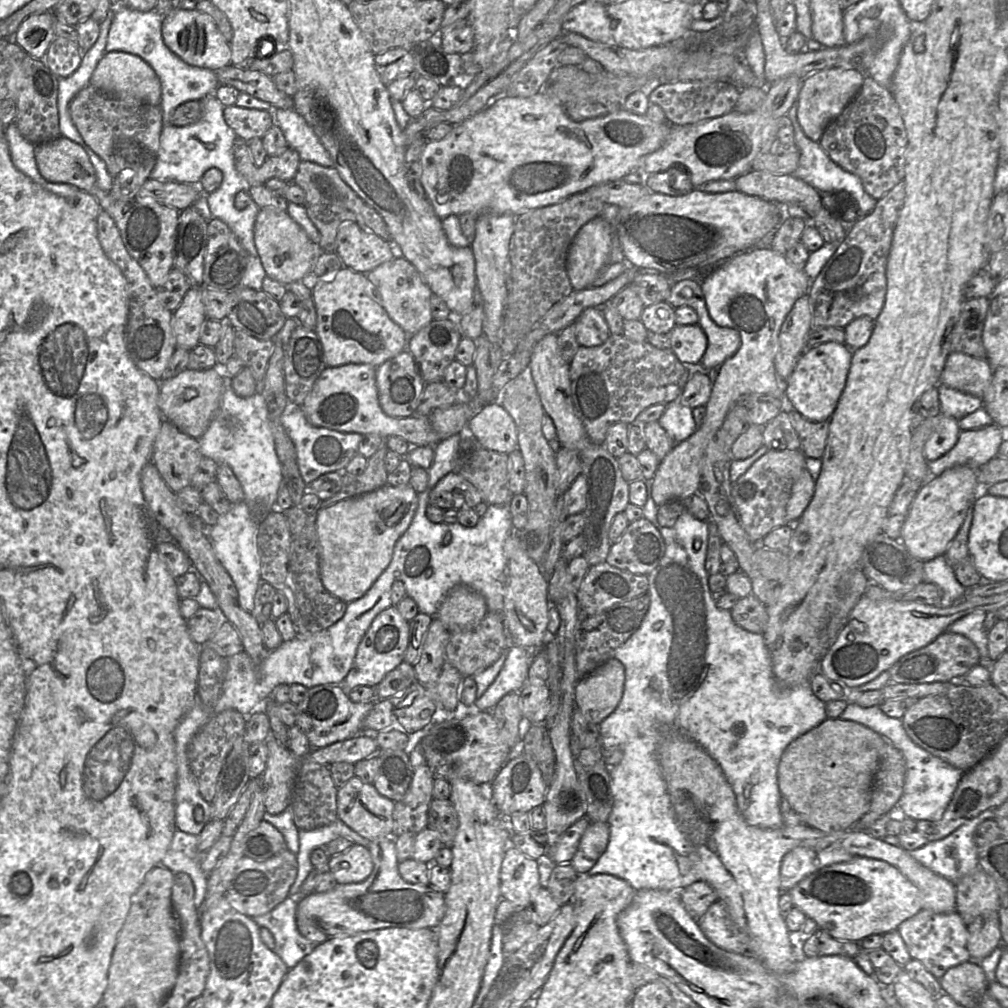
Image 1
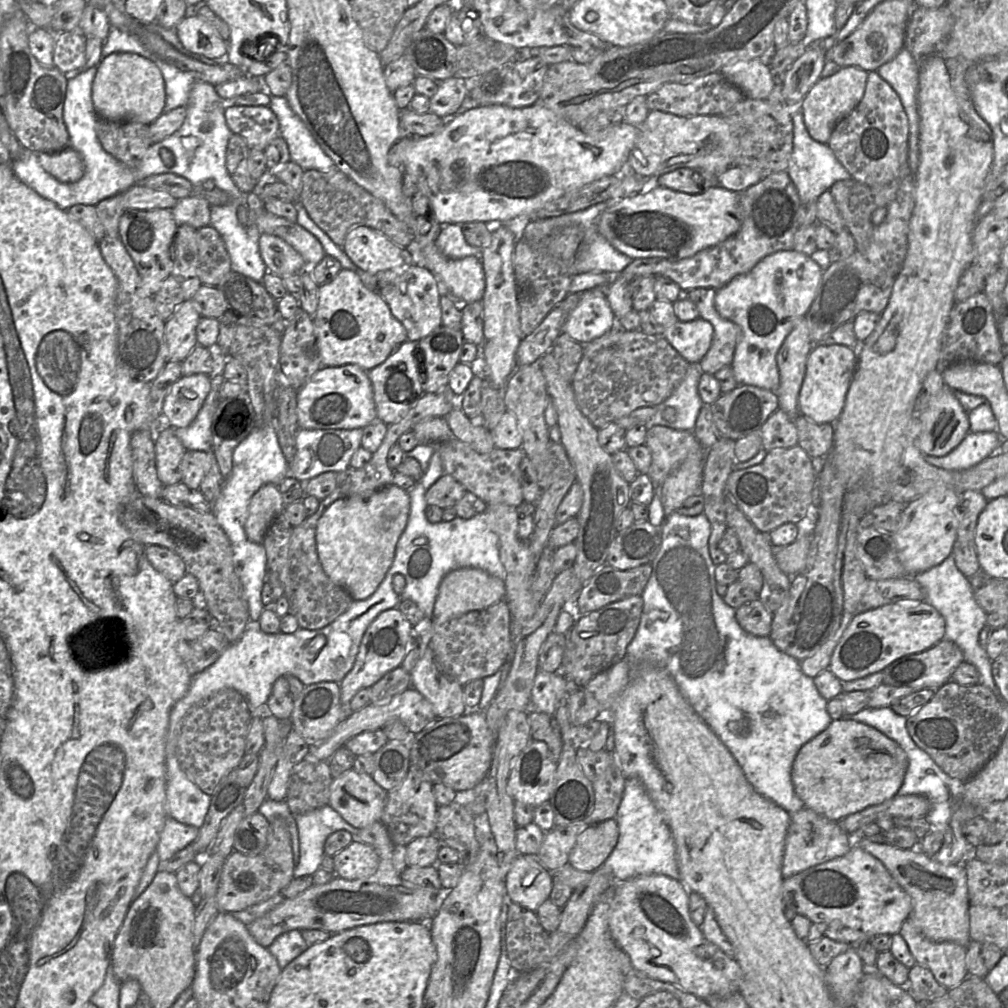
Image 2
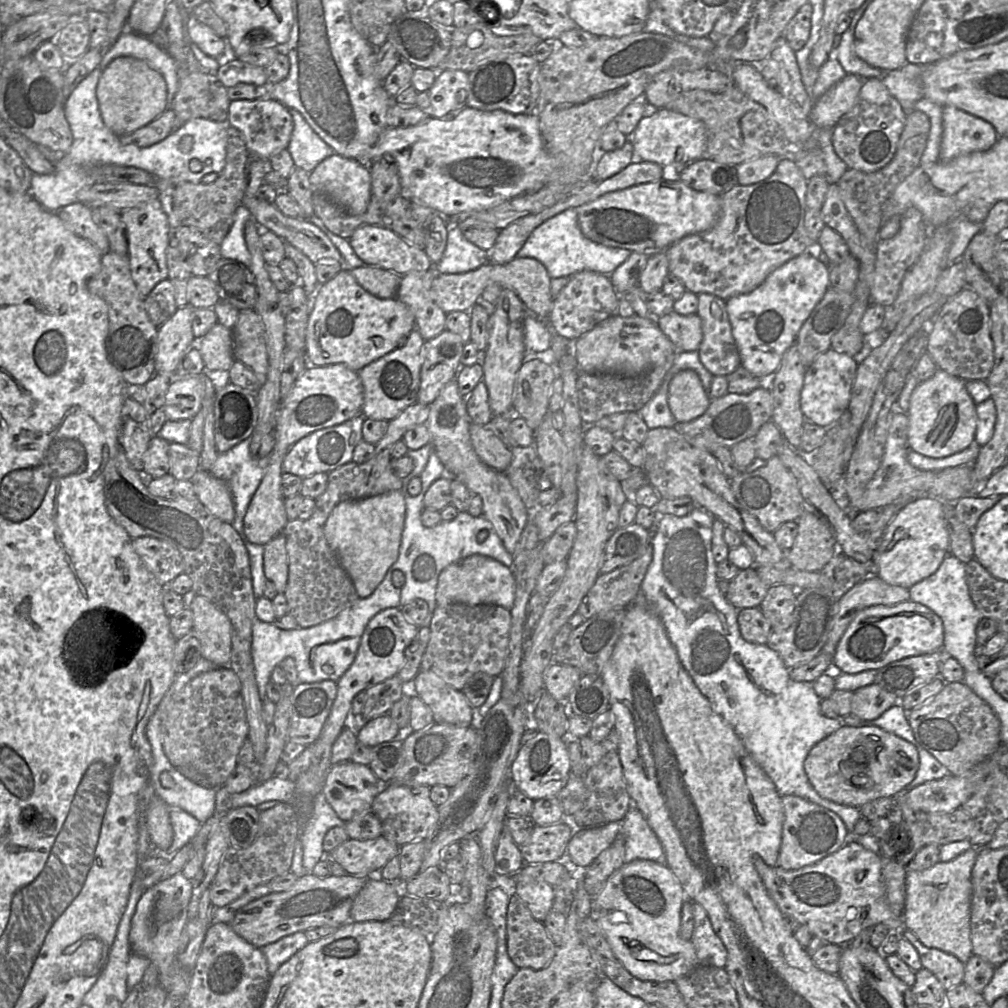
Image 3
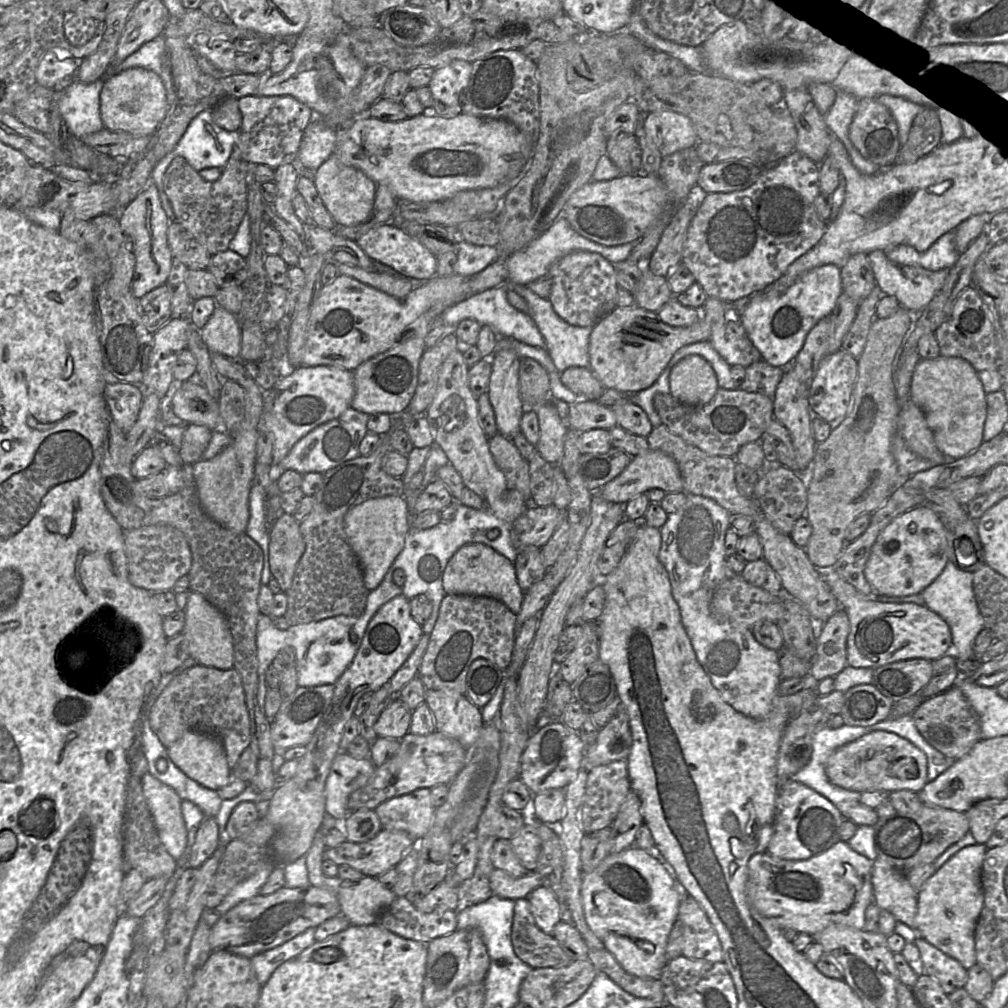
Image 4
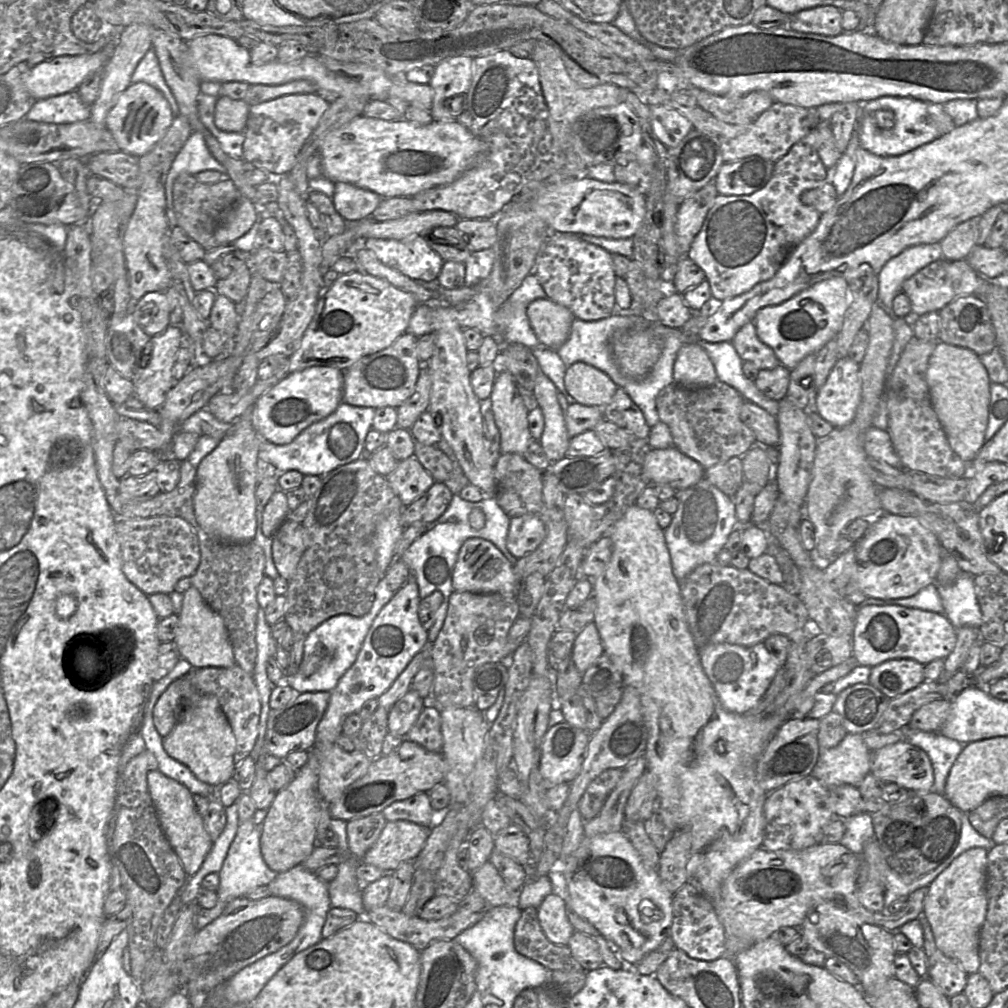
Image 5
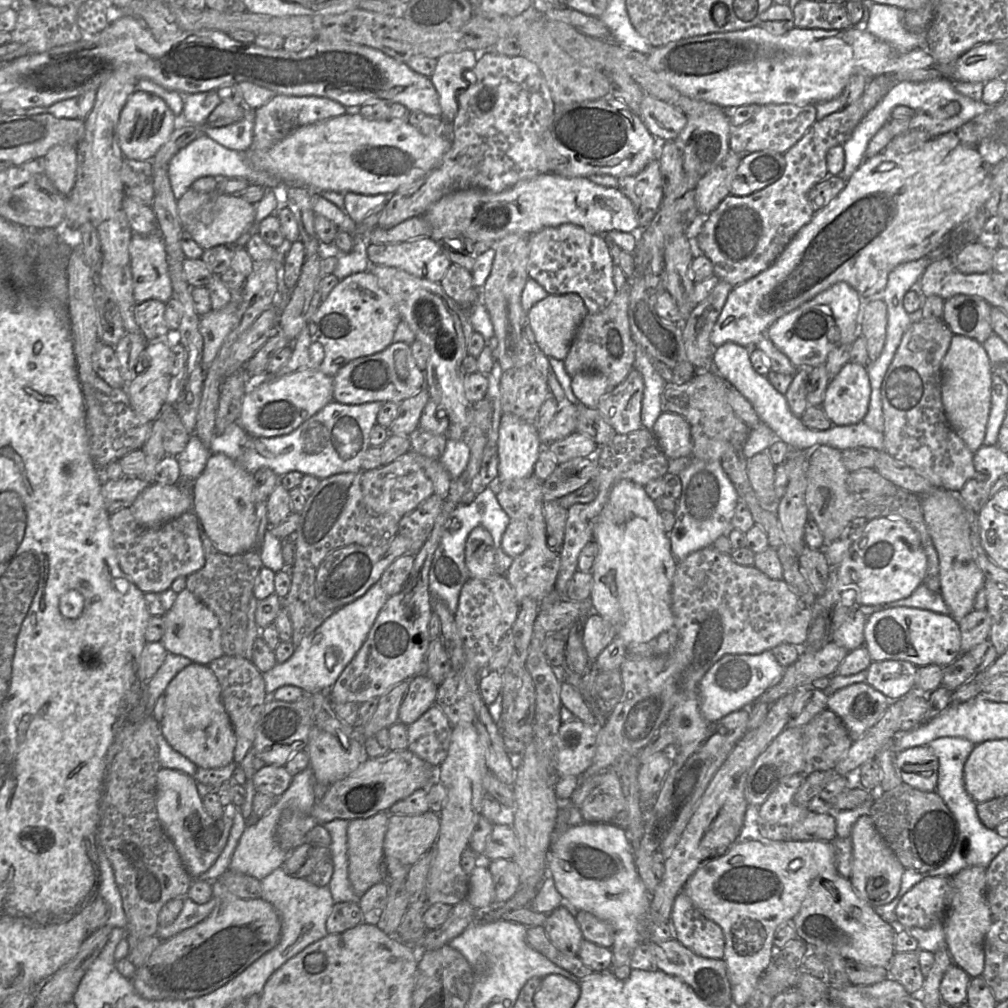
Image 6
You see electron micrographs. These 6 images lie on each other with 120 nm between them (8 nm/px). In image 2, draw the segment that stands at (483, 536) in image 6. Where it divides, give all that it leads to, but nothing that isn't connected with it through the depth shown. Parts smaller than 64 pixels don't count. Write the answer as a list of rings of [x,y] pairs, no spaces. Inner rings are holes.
[[[461,568],[448,573],[441,581],[432,620],[443,624],[470,611],[483,610],[504,600],[505,583],[498,577],[476,568]]]

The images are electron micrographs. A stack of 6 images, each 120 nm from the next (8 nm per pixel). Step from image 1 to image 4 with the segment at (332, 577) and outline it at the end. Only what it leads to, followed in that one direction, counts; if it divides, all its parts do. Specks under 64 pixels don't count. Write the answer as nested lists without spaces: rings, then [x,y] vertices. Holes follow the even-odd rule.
[[[402,496],[371,498],[351,507],[344,516],[346,539],[358,557],[364,584],[369,591],[376,589],[388,569],[403,550],[410,528],[410,515]]]

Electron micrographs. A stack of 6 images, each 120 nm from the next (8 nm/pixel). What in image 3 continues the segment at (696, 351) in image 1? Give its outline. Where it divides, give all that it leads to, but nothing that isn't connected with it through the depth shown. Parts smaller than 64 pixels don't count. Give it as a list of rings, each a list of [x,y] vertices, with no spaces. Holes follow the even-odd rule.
[[[674,311],[656,318],[659,329],[672,341],[678,351],[698,351],[703,339],[698,315],[680,315]]]

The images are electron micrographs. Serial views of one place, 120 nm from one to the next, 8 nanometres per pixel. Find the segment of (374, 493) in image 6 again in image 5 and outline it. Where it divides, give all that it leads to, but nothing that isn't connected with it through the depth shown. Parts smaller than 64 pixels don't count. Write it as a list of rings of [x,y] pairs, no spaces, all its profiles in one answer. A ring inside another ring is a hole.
[[[415,456],[400,460],[385,478],[404,506],[419,499],[435,482]]]

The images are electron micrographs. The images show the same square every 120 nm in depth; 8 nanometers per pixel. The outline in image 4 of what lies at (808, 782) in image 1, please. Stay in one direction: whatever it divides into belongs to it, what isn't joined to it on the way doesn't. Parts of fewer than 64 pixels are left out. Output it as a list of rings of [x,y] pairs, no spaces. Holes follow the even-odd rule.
[[[873,731],[836,749],[826,761],[825,772],[833,785],[850,791],[862,793],[878,790],[886,792],[910,790],[919,793],[928,783],[927,768],[926,755],[909,740],[892,732]]]

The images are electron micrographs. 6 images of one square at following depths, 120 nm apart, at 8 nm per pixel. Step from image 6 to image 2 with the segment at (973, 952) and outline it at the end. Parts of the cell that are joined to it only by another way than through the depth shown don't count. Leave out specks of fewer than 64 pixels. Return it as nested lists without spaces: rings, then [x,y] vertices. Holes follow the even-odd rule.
[[[868,837],[854,844],[879,859],[894,880],[909,895],[912,903],[910,919],[921,933],[932,941],[950,941],[967,948],[969,935],[969,899],[964,864],[944,865],[917,849],[902,849],[877,843]]]

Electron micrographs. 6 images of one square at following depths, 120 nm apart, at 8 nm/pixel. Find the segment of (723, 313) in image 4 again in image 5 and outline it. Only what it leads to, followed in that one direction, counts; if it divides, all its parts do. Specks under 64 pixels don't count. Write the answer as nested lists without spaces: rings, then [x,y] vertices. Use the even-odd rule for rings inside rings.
[[[753,322],[742,326],[731,343],[743,361],[753,362],[760,370],[773,369],[781,364],[773,349],[759,339]]]

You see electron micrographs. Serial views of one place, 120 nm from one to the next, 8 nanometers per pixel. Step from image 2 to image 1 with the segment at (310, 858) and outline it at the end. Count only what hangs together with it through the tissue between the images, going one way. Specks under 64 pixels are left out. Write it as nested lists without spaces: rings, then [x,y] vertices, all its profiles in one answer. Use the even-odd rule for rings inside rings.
[[[340,819],[313,830],[299,829],[299,851],[297,852],[298,871],[296,879],[289,890],[290,897],[298,898],[301,895],[301,885],[308,874],[314,869],[310,860],[311,852],[316,848],[324,848],[329,842],[338,837],[347,838],[354,844],[360,844],[368,849],[371,843],[371,841],[360,836]]]

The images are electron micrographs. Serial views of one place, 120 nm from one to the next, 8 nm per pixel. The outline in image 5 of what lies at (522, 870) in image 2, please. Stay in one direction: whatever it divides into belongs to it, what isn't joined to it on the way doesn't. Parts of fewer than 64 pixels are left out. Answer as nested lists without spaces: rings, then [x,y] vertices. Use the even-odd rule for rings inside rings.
[[[555,893],[547,895],[537,908],[539,924],[545,936],[554,944],[568,945],[575,932],[567,917],[567,905]]]

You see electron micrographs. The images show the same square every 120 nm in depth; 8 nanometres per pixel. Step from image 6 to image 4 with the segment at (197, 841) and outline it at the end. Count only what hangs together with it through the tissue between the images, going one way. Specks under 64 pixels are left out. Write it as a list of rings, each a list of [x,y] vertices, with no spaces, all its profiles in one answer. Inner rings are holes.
[[[146,773],[142,780],[146,799],[159,839],[166,851],[180,859],[187,846],[187,829],[181,811],[182,799],[176,791]]]

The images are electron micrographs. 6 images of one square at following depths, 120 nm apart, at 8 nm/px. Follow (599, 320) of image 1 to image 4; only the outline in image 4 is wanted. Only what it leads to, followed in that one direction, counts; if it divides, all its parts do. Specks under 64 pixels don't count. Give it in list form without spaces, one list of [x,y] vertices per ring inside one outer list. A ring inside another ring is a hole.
[[[573,252],[552,265],[547,277],[552,282],[548,300],[557,315],[570,325],[594,326],[617,307],[619,285],[614,264],[597,253]]]

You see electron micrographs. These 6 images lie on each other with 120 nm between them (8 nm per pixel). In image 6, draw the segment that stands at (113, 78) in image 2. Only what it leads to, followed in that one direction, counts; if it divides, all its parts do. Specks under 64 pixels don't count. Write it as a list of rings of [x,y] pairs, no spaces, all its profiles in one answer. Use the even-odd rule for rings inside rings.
[[[135,90],[121,110],[117,126],[118,143],[125,158],[151,161],[176,128],[178,120],[158,96]]]

